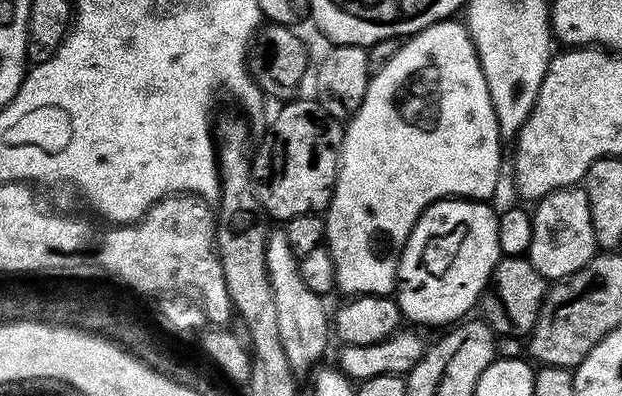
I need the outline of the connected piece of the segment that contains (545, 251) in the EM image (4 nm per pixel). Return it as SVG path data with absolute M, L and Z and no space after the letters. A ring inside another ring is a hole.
M584 186L564 187L536 200L531 214L531 245L527 258L531 266L547 281L571 277L598 254L595 229L591 225L591 205Z

